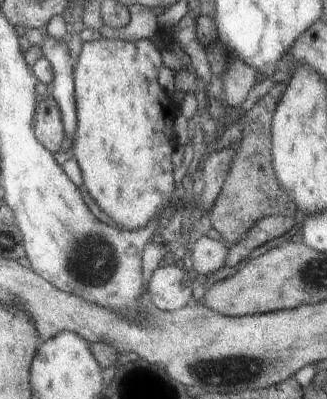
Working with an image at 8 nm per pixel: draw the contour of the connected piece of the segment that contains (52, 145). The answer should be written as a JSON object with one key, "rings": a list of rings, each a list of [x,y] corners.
{"rings":[[[47,94],[36,104],[33,119],[36,139],[52,153],[60,151],[66,132],[62,123],[61,111],[54,98]]]}

